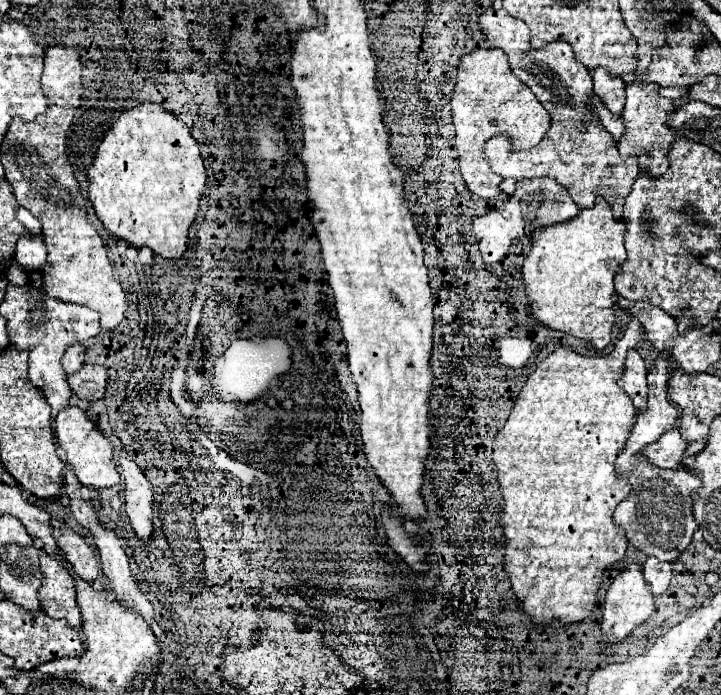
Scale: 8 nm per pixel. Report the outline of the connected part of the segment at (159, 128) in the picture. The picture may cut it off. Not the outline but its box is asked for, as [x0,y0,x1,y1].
[88,104,208,260]

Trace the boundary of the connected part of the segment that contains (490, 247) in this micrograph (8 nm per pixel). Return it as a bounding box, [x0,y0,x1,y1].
[472,178,580,264]

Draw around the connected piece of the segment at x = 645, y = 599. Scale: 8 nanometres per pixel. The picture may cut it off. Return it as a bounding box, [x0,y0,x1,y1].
[602,564,654,646]

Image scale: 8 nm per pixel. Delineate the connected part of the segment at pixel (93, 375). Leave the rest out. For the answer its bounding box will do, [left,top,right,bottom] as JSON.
[68,364,108,402]

